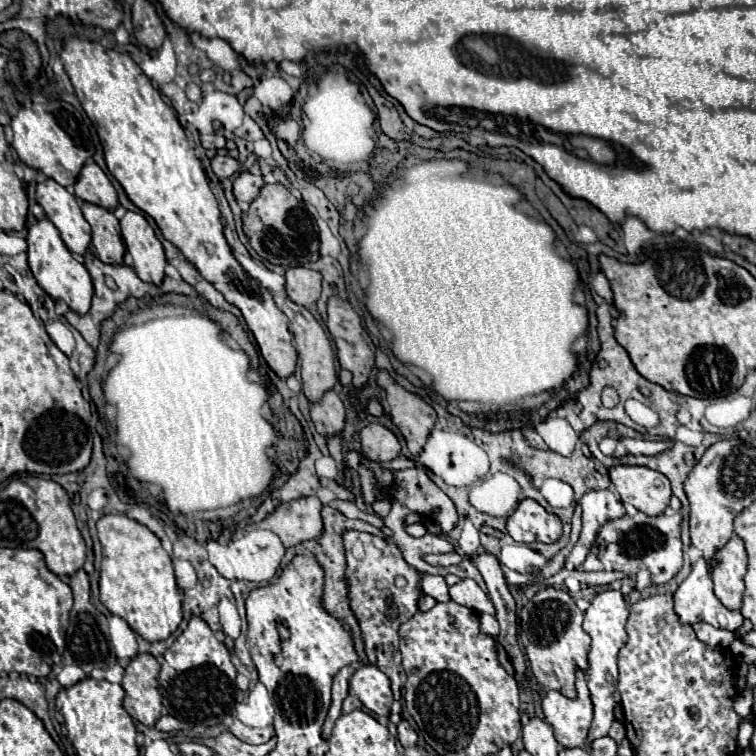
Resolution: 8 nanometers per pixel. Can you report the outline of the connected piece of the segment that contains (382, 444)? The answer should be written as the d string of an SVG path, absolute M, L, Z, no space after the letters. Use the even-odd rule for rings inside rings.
M368 424L360 432L364 456L374 462L388 462L400 454L398 438L382 424Z

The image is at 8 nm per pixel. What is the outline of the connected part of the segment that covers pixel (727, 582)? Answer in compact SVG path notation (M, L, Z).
M734 536L730 538L712 558L710 566L712 582L714 582L714 594L718 600L730 608L738 610L742 604L744 594L744 574L746 574L746 550L744 542Z

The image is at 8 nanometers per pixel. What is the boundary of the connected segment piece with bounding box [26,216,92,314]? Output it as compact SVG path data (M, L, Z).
M44 216L42 220L38 220L28 228L26 242L28 242L28 264L38 284L54 300L64 300L74 312L86 314L92 300L92 278L88 276L88 270L78 260L74 260L72 252L62 242L58 228Z

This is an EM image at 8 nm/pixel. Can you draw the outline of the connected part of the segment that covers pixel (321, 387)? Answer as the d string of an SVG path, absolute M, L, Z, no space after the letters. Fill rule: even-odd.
M290 298L284 300L282 312L288 316L290 322L290 332L294 334L294 346L300 358L300 372L302 372L302 382L304 382L304 394L310 402L316 402L322 398L326 390L332 390L334 384L338 382L336 370L334 370L334 352L330 346L330 340L324 332L324 328L318 324L318 320L304 308L294 304Z

